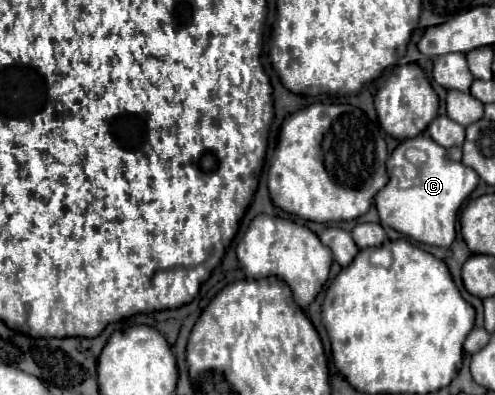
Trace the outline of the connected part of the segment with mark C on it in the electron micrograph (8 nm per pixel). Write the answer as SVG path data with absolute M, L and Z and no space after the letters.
M426 133L406 139L400 143L398 149L392 151L390 159L388 159L388 183L382 191L378 191L376 195L376 209L380 215L380 223L392 227L394 231L418 241L418 243L426 243L426 245L434 245L434 247L450 247L454 237L456 237L456 219L458 219L458 211L462 207L462 203L468 199L468 195L476 189L478 185L478 175L456 161L448 159L448 151L444 147L440 147L438 143L434 143Z

